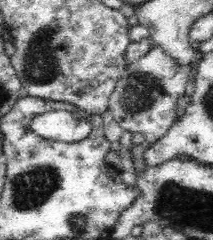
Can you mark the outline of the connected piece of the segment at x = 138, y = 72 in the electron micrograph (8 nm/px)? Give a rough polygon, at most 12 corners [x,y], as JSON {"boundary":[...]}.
{"boundary":[[160,46],[128,64],[109,101],[122,130],[158,143],[190,66]]}

